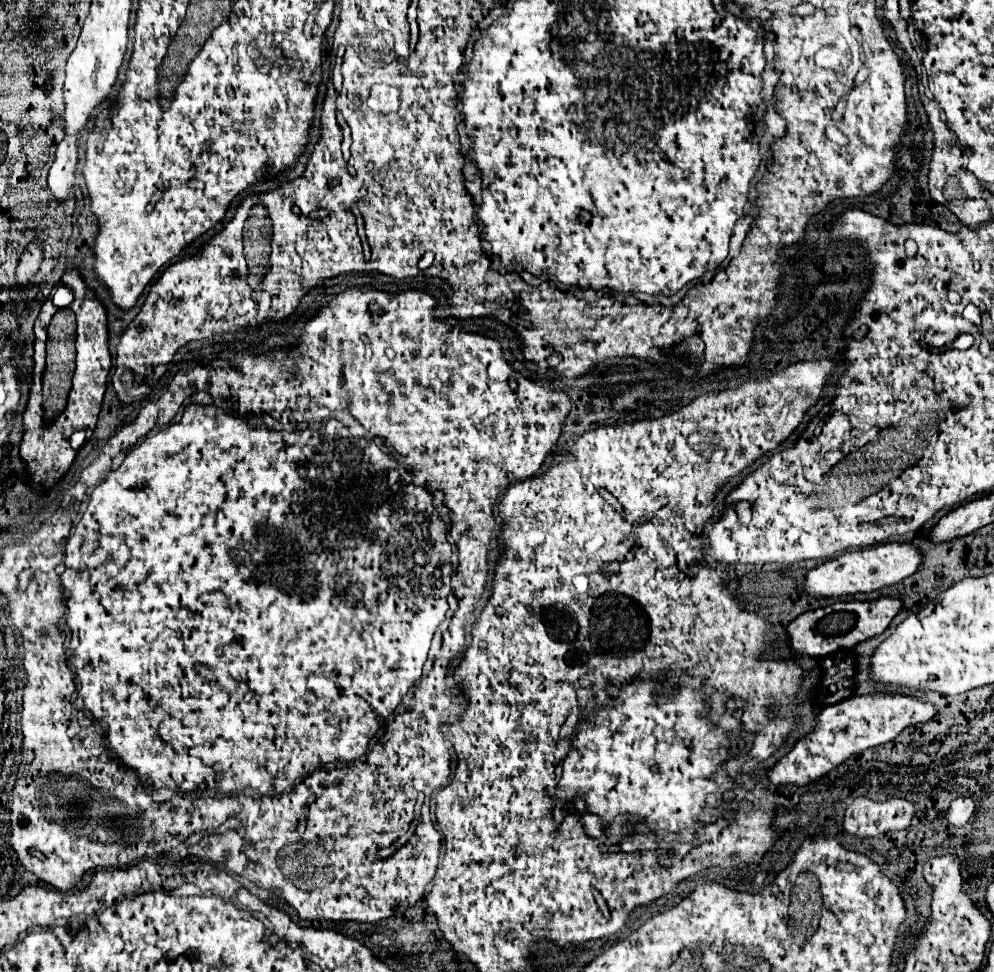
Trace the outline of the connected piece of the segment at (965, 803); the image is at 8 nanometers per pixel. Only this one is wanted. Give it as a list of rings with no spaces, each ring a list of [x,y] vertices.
[[[957,798],[951,802],[951,806],[947,810],[947,820],[959,822],[959,826],[963,826],[969,822],[973,812],[975,812],[975,802],[971,798]]]

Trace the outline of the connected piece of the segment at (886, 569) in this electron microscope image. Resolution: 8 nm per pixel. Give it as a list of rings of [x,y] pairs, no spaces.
[[[881,544],[875,548],[865,548],[857,552],[847,552],[835,560],[821,564],[819,568],[811,570],[805,580],[805,590],[809,596],[845,596],[857,592],[873,592],[885,586],[893,586],[911,574],[915,574],[923,564],[923,554],[913,544]]]

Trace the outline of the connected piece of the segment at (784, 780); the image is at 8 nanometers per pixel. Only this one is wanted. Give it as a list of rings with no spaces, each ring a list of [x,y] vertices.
[[[873,692],[865,696],[853,696],[849,700],[843,700],[839,704],[827,706],[817,716],[817,730],[801,738],[793,750],[781,758],[769,772],[769,780],[773,784],[797,784],[805,786],[815,782],[817,778],[825,776],[829,770],[845,762],[847,758],[871,748],[885,744],[893,740],[903,728],[917,724],[917,722],[929,722],[939,714],[939,708],[905,694],[887,694],[887,692]]]

